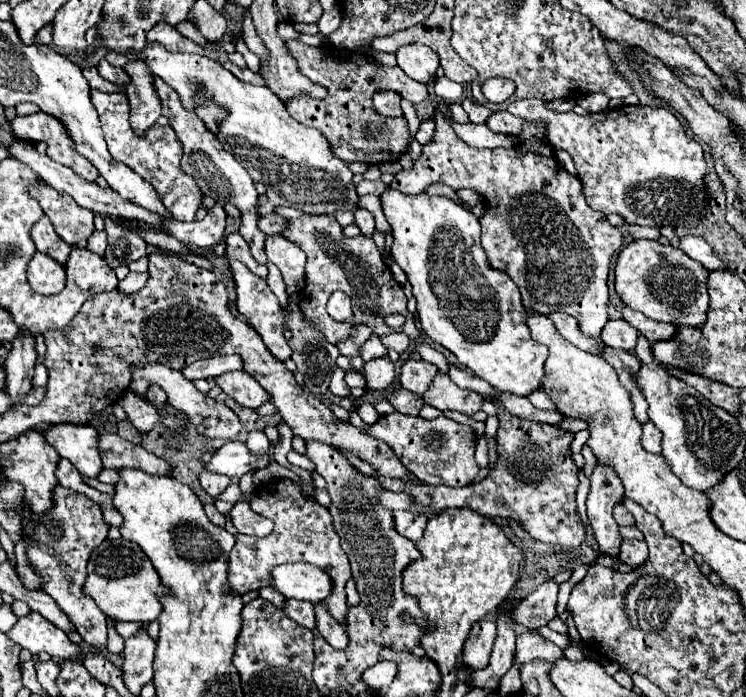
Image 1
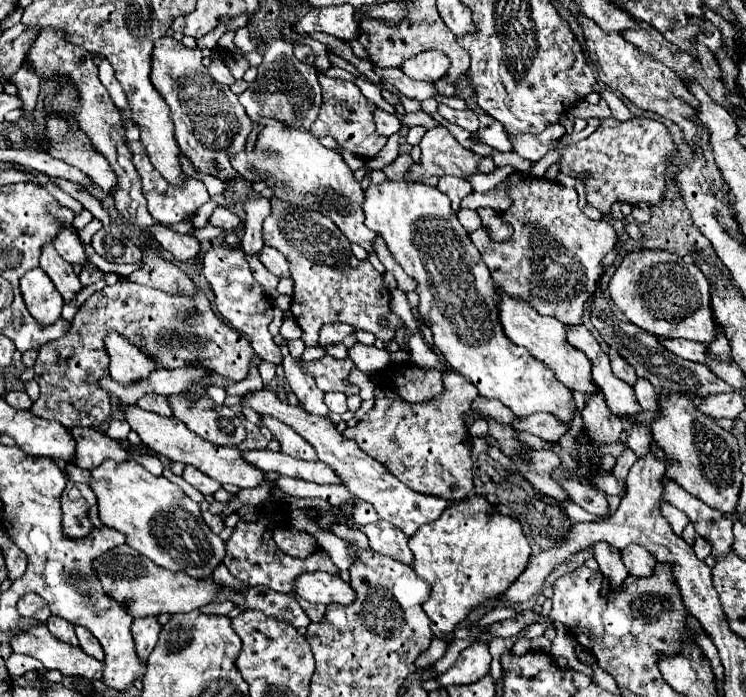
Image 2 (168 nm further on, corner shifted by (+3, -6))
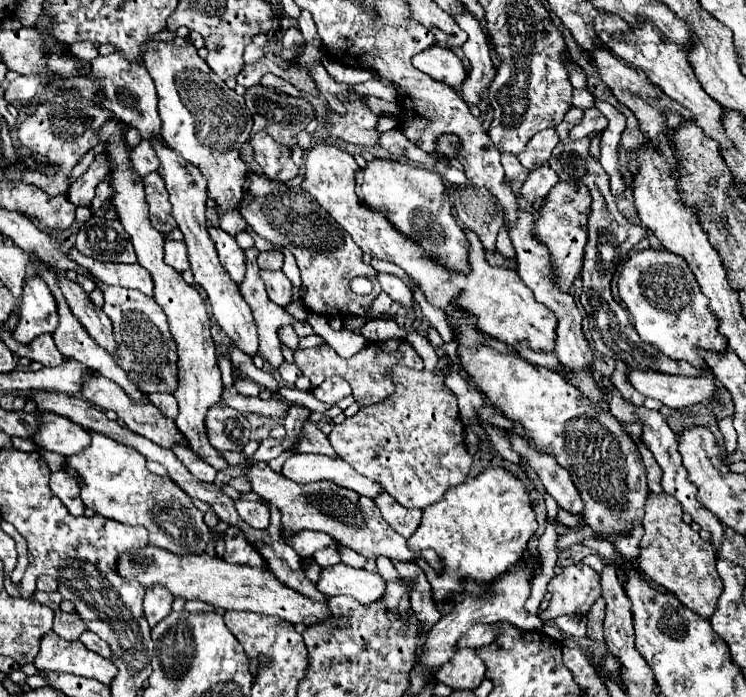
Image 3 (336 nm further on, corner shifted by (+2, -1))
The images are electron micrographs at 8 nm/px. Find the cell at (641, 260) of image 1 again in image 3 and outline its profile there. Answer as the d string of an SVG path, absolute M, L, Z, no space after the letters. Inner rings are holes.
M656 249L634 253L622 267L618 291L640 339L654 345L660 353L688 361L694 369L710 371L698 351L726 351L728 341L718 331L718 319L708 309L708 299L682 257Z

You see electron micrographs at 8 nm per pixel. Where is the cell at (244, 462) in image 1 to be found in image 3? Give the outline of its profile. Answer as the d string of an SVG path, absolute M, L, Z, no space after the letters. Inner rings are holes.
M306 453L292 455L284 463L282 474L296 483L312 483L312 481L328 479L340 487L352 489L370 499L384 493L384 487L380 483L370 481L360 473L354 473L354 469L350 469L350 465L346 465L340 459L322 457L322 455L306 455Z

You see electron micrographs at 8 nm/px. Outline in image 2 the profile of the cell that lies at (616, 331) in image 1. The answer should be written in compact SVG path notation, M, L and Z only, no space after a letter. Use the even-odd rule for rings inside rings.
M613 354L613 356L611 356L611 368L613 368L613 374L619 376L623 382L627 382L627 384L631 384L631 386L635 384L637 374L635 374L633 366L631 366L621 354Z

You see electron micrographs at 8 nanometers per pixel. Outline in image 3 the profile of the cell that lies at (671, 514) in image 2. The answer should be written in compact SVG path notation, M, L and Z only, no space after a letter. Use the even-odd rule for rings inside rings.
M638 445L638 449L640 449L642 459L644 459L644 467L647 473L647 484L650 492L656 494L663 492L661 487L662 469L658 463L654 461L654 457L652 457L652 453L648 451L646 445Z

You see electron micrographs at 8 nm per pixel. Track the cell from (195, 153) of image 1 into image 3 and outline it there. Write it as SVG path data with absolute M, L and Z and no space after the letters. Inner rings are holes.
M260 271L260 277L262 277L264 285L266 285L268 297L270 297L274 303L286 307L286 305L292 301L292 295L294 295L294 293L292 293L292 283L288 281L288 277L286 277L282 271L274 271L274 273L270 273L270 271Z

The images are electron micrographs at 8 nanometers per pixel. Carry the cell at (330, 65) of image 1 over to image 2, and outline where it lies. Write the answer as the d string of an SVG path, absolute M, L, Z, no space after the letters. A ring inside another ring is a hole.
M317 72L317 78L323 88L323 106L319 110L317 120L311 124L311 134L335 138L339 146L343 146L345 150L349 150L361 160L375 158L375 154L379 154L385 148L387 138L379 136L373 126L373 102L369 102L361 94L355 82L341 80L341 78L327 78L323 72Z

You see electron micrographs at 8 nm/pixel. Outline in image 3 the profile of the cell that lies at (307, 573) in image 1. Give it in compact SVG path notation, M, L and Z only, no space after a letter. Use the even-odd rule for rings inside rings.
M344 563L326 567L318 581L318 591L334 597L334 595L348 595L360 603L374 603L382 599L386 581L378 573L370 573L366 569L354 569Z

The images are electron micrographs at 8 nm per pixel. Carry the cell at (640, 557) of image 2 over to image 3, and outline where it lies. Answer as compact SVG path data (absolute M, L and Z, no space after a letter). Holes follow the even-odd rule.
M648 493L644 515L644 537L640 543L640 569L658 585L672 591L688 609L700 617L710 617L716 611L718 597L722 595L722 579L716 571L714 549L708 541L682 521L682 507L678 499L668 493Z

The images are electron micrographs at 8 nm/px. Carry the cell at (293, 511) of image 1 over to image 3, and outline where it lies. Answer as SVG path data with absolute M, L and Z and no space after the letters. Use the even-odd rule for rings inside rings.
M228 527L224 533L224 541L226 541L224 559L228 563L262 567L262 555L258 555L256 549L246 541L246 537L242 537L238 527Z

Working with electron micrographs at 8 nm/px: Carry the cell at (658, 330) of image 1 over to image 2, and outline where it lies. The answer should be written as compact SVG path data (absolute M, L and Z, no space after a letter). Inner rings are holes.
M657 338L665 350L693 362L705 362L705 344L693 340L673 340L673 338Z

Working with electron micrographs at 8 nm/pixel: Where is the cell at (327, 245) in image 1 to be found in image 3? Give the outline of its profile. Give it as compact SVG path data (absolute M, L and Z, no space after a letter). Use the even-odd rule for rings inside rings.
M248 171L246 183L242 185L240 213L254 233L274 245L284 245L294 253L302 283L308 287L308 293L304 297L308 311L326 317L346 317L350 313L350 303L358 303L362 305L362 311L356 315L362 315L368 309L368 301L380 295L382 289L376 281L374 267L362 263L362 249L322 209L322 205L316 203L316 199L308 191L300 187L288 187L284 183ZM360 275L368 277L374 283L374 291L368 297L358 297L348 287L350 279Z

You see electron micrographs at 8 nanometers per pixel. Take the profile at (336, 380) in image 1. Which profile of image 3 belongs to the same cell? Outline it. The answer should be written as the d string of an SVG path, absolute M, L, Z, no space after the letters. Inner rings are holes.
M330 377L326 379L320 387L310 391L318 401L324 401L328 405L334 405L338 399L350 395L350 385L346 385L346 381L342 381L340 377Z

